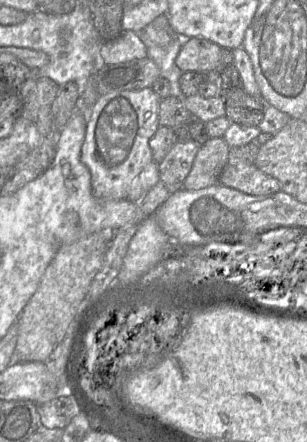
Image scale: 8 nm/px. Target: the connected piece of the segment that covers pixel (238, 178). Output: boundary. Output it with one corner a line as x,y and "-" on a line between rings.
226,164
218,183
249,195
267,195
281,191
280,182
254,164

